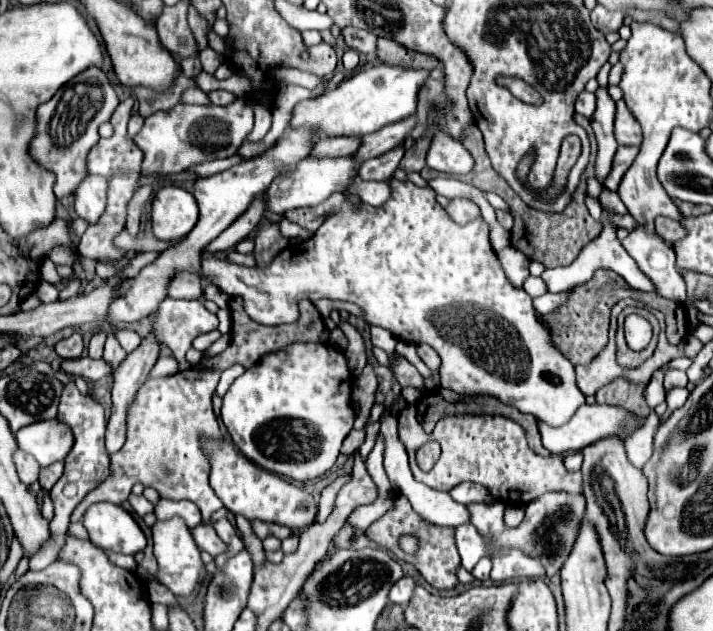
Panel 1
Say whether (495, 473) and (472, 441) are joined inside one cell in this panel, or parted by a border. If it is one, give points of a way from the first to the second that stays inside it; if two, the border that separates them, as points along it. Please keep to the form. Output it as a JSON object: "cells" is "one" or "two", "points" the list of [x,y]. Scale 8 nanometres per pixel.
{"cells":"one","points":[[488,453]]}

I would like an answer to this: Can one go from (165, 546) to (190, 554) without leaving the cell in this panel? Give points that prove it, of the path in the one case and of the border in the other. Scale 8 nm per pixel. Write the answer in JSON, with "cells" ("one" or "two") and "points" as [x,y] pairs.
{"cells":"one","points":[[178,551]]}

